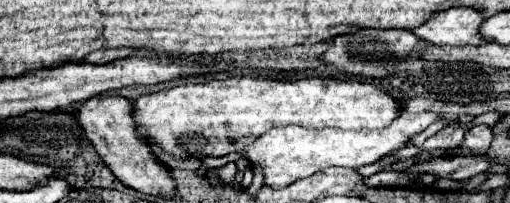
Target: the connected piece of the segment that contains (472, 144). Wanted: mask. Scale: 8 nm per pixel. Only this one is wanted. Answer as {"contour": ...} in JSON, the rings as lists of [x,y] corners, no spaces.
{"contour":[[[472,126],[462,140],[462,148],[472,154],[486,154],[490,142],[492,142],[492,130],[488,126]]]}

